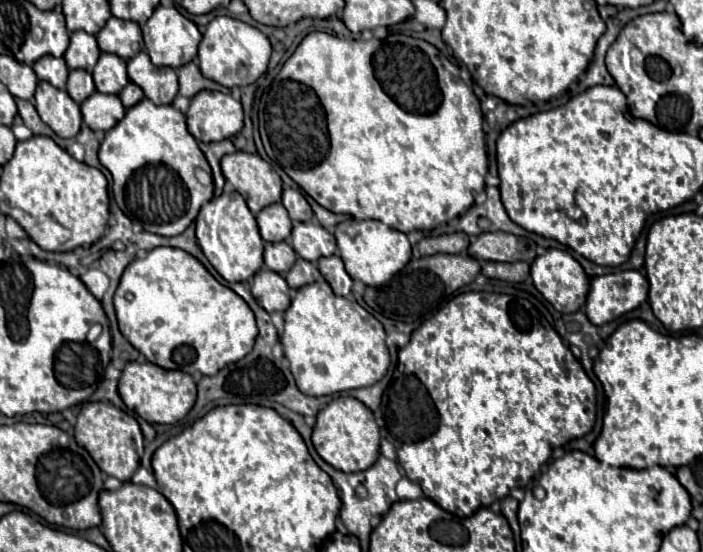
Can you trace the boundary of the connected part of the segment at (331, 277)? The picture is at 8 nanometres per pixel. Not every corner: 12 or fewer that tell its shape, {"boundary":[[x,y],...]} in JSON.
{"boundary":[[339,255],[321,257],[317,267],[335,295],[349,295],[353,279]]}

